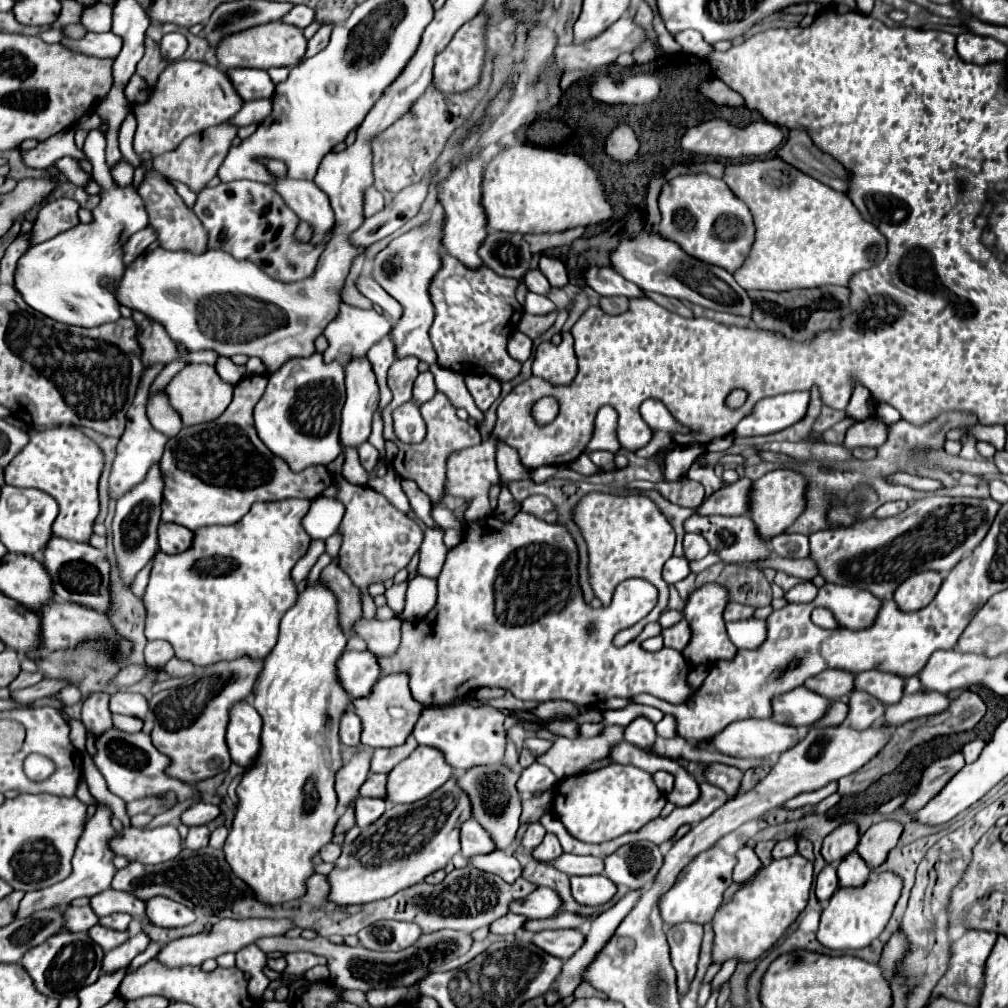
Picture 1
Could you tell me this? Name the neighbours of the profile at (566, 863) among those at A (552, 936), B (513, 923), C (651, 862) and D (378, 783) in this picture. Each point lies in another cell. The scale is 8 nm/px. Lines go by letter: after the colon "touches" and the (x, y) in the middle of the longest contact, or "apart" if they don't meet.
A: apart
B: apart
C: touches (604, 866)
D: apart

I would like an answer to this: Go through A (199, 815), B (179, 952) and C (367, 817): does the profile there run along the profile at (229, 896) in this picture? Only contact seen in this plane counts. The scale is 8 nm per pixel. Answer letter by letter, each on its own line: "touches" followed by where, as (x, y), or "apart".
A: apart
B: touches (243, 919)
C: apart

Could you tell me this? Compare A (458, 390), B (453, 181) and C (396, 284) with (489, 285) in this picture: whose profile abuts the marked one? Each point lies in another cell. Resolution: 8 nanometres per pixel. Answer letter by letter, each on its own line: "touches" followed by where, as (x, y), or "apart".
A: touches (449, 369)
B: touches (462, 262)
C: touches (434, 309)

